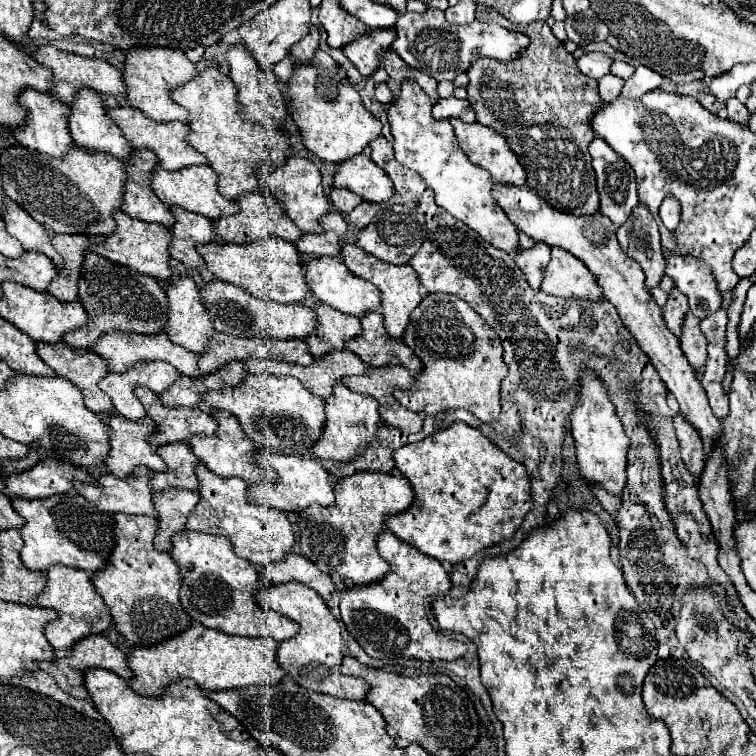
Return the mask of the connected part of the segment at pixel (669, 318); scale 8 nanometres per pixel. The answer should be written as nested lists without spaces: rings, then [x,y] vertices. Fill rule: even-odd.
[[[672,289],[672,293],[668,295],[668,301],[662,309],[662,317],[668,325],[668,329],[680,339],[682,333],[682,323],[684,323],[684,315],[688,313],[688,303],[684,299],[684,295],[678,289]]]

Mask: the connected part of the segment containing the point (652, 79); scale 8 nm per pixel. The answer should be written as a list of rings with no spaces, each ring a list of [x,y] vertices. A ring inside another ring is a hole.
[[[640,65],[640,67],[636,67],[636,73],[624,83],[620,95],[628,97],[628,99],[640,99],[644,93],[648,93],[652,89],[658,89],[660,83],[662,83],[660,75],[656,75],[648,67]]]

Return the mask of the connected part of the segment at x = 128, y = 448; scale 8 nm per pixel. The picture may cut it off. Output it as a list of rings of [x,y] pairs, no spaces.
[[[110,413],[102,421],[110,429],[110,451],[104,465],[112,475],[126,477],[138,465],[144,465],[150,471],[166,471],[164,461],[146,441],[146,437],[156,429],[152,419],[130,421],[122,415]]]

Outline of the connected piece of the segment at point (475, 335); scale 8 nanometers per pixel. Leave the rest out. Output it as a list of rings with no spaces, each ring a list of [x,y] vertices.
[[[448,293],[424,295],[410,313],[402,339],[422,361],[422,371],[416,375],[412,393],[408,395],[400,387],[394,389],[396,399],[404,407],[426,415],[464,407],[486,423],[500,415],[500,383],[508,373],[502,361],[502,343],[496,331],[492,331],[466,301]]]

